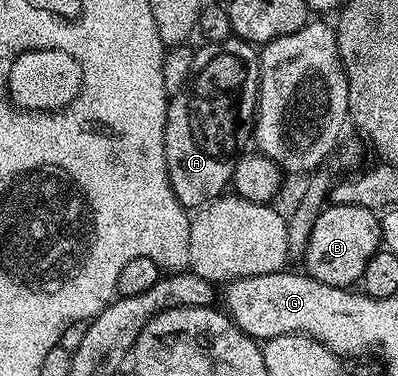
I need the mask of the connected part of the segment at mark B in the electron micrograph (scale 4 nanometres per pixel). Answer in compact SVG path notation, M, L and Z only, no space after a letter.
M330 204L312 226L304 257L305 271L328 286L349 289L361 281L368 258L372 258L372 254L379 252L382 247L382 221L375 209Z

